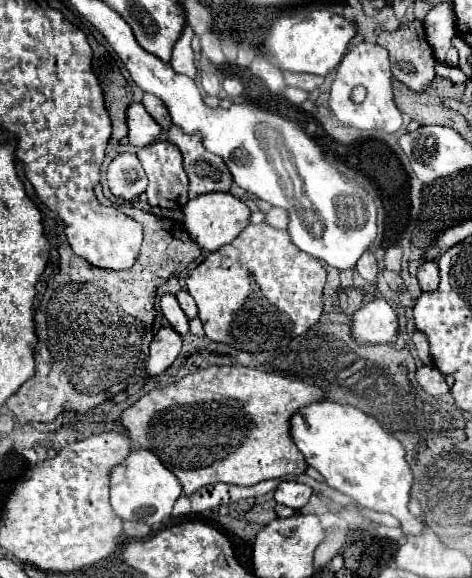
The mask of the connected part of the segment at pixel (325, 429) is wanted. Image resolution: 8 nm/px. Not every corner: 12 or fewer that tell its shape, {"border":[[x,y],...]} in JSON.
{"border":[[348,404],[294,414],[292,438],[330,488],[412,518],[404,446]]}

